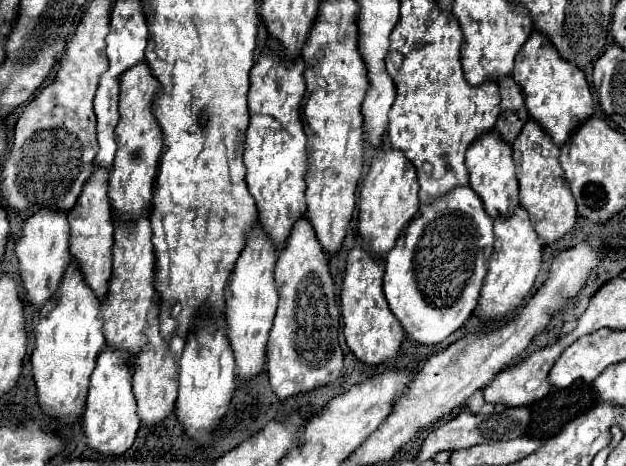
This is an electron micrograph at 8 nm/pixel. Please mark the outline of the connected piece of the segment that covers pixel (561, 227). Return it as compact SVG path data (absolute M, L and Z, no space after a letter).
M529 119L523 131L519 133L517 141L513 143L513 159L517 167L521 207L529 213L533 227L545 245L559 241L577 221L575 199L559 165L559 147L533 119Z

